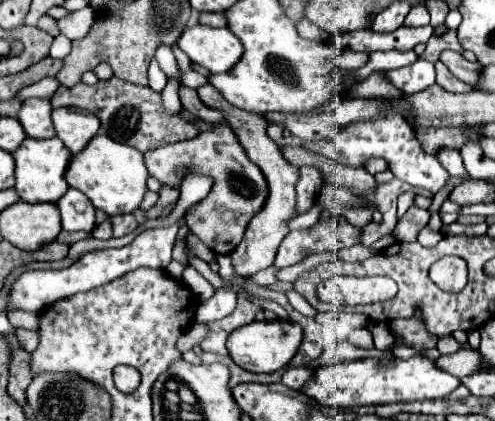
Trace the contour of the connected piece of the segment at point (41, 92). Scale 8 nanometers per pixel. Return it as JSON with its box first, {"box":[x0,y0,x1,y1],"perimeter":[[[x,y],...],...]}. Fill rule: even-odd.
{"box":[16,78,58,100],"perimeter":[[[44,78],[44,80],[40,80],[40,82],[36,82],[36,84],[32,84],[32,86],[26,86],[24,90],[20,90],[20,94],[16,94],[16,98],[18,100],[28,100],[28,98],[46,98],[46,100],[50,100],[52,98],[52,94],[58,90],[58,82],[56,82],[56,78]]]}

